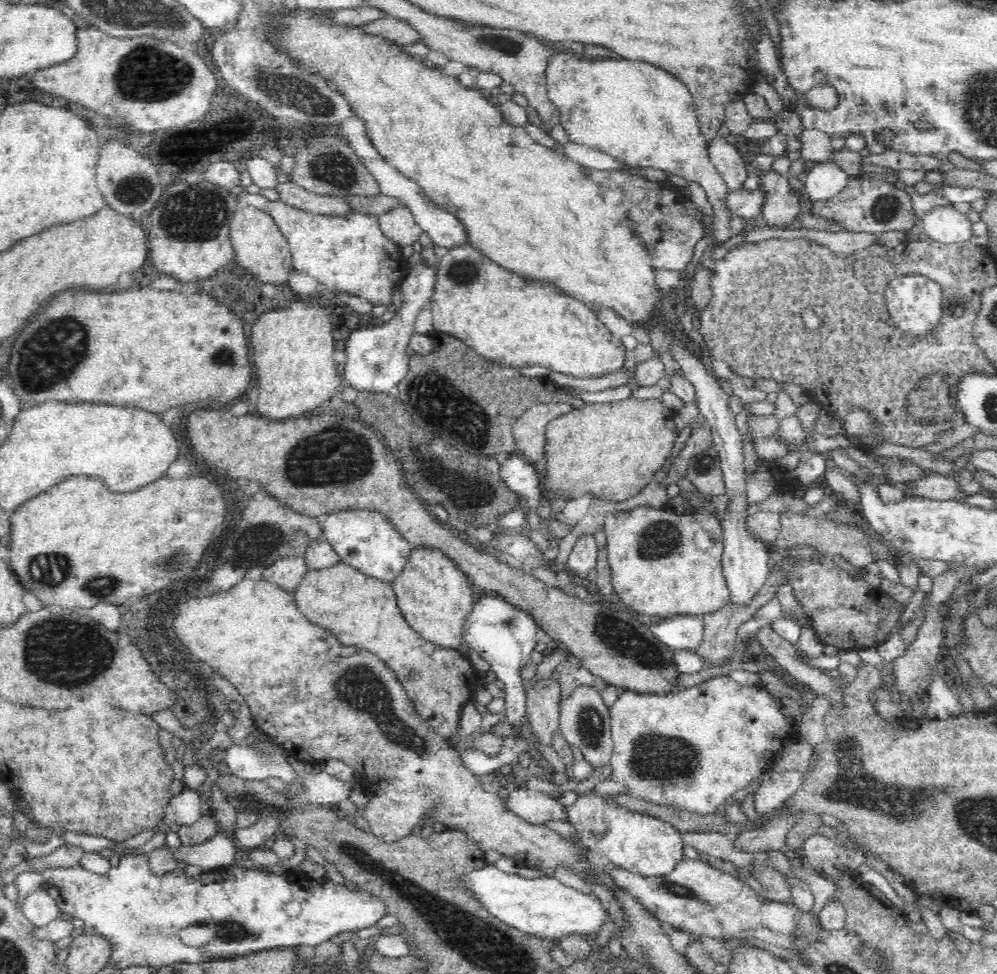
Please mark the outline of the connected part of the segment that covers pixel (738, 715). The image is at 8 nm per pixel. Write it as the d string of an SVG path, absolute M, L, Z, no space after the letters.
M726 675L715 676L702 682L702 684L685 690L678 690L674 693L652 694L628 691L627 694L618 696L609 712L611 717L611 737L614 746L609 763L611 767L609 779L622 784L626 788L627 794L632 795L638 800L647 800L652 804L659 804L660 806L671 806L676 810L683 810L690 814L712 814L723 809L726 804L735 803L738 797L745 794L745 788L752 786L752 782L758 776L764 775L772 765L771 762L774 763L784 758L788 747L795 744L796 738L800 737L794 729L789 727L789 721L786 714L783 714L784 710L780 700L774 698L770 692L761 689L760 686L743 686L738 682L734 682L733 679L726 677Z

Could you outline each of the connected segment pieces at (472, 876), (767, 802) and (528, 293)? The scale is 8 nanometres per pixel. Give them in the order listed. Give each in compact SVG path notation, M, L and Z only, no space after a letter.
M492 862L464 874L456 883L468 889L494 918L526 934L546 939L557 940L565 934L596 932L606 918L606 912L594 894L574 890L554 877L526 879L518 874L506 874Z
M788 771L773 775L754 795L754 810L759 814L772 814L776 808L794 796L804 786L805 772Z
M467 243L449 248L444 256L438 258L436 266L436 282L430 300L434 330L462 340L464 345L472 348L488 362L498 362L500 366L520 369L527 366L544 366L550 372L578 378L598 378L625 366L626 349L621 340L610 334L591 307L574 299L572 295L566 295L562 290L554 290L550 288L550 284L539 280L528 284L521 276L503 270Z

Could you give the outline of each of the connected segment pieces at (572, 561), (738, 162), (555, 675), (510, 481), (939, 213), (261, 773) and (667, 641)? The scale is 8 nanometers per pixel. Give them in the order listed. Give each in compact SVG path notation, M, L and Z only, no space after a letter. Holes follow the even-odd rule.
M582 536L569 554L565 570L571 572L573 578L586 583L588 573L592 572L597 564L598 554L594 537Z
M717 135L708 142L708 154L718 172L723 176L729 190L742 188L742 183L748 178L743 159L734 145L729 144L725 137Z
M560 646L564 660L553 670L550 678L561 687L561 702L566 703L580 688L594 689L598 695L604 694L610 686L598 675L592 674L580 659L574 656L566 646Z
M514 454L499 466L502 481L508 489L528 498L528 507L536 509L544 501L540 495L542 482L540 475L530 463ZM537 474L537 475L536 475Z
M949 203L936 204L923 217L922 224L930 240L944 245L962 244L973 236L970 220Z
M230 745L226 750L226 766L234 777L244 780L264 780L269 776L281 778L286 784L298 788L300 775L287 760L287 754L277 746L274 753L258 755L250 747Z
M703 615L668 617L649 630L670 649L697 650L704 638Z

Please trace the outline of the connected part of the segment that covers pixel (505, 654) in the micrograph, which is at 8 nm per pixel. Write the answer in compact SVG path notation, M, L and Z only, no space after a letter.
M482 598L480 604L471 607L466 622L463 623L463 637L468 646L490 663L491 670L506 686L505 701L507 705L506 718L513 728L522 729L527 719L527 694L523 688L520 668L531 662L530 653L536 644L536 619L532 613L512 608L512 603L502 602L500 598Z

